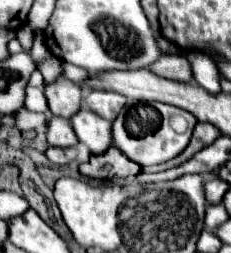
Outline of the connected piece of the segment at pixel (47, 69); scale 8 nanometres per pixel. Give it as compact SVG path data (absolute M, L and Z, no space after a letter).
M51 56L49 60L43 60L43 66L39 66L39 72L45 78L45 84L49 84L51 80L55 80L59 76L59 70L63 70L61 68L61 60L55 58L55 56Z

